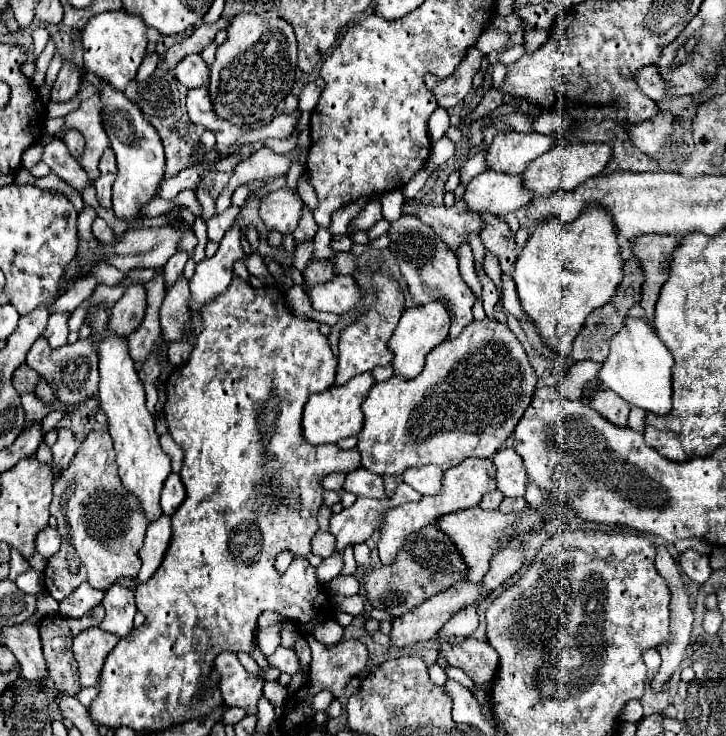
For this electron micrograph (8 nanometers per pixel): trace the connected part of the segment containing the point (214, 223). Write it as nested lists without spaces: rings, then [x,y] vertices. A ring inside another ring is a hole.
[[[229,206],[225,212],[221,212],[221,214],[215,214],[215,216],[211,216],[209,220],[207,220],[207,234],[209,234],[209,240],[213,240],[213,242],[221,242],[223,240],[223,236],[227,234],[227,230],[235,224],[235,220],[237,220],[237,216],[239,216],[239,206]]]

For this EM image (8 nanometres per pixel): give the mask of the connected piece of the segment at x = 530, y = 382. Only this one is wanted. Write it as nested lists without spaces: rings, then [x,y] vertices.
[[[483,318],[483,320],[473,320],[471,324],[465,326],[465,330],[457,336],[457,338],[447,338],[445,342],[441,342],[439,346],[435,346],[429,354],[427,354],[427,362],[425,362],[425,368],[423,372],[417,376],[417,378],[411,378],[411,380],[405,380],[401,376],[391,376],[389,380],[385,382],[377,382],[371,390],[369,390],[369,396],[365,398],[363,402],[363,414],[365,414],[365,424],[363,424],[363,430],[357,434],[357,450],[361,454],[361,466],[375,472],[375,474],[387,474],[387,476],[401,476],[403,470],[411,468],[411,466],[425,466],[425,464],[435,464],[439,466],[441,470],[447,470],[447,468],[453,468],[453,466],[459,466],[465,458],[493,458],[493,454],[503,446],[503,442],[513,434],[517,422],[521,420],[525,408],[529,406],[531,402],[531,396],[533,396],[533,390],[535,390],[535,384],[537,384],[537,376],[535,376],[535,370],[533,366],[529,364],[529,358],[527,358],[527,352],[523,348],[523,344],[517,340],[517,336],[505,326],[505,322],[499,322],[499,320],[491,320],[491,318]]]

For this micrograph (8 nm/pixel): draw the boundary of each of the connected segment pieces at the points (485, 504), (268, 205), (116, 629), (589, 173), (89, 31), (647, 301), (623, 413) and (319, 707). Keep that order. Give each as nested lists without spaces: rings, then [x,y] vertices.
[[[493,490],[493,492],[489,492],[489,494],[485,494],[485,498],[481,500],[481,508],[483,510],[497,510],[497,506],[501,504],[501,500],[503,500],[503,494],[499,492],[499,490]]]
[[[289,188],[271,192],[267,198],[263,198],[259,208],[259,218],[267,226],[269,232],[277,230],[283,236],[293,234],[293,230],[299,224],[303,210],[303,200],[297,192],[291,192]]]
[[[113,584],[105,592],[103,606],[105,606],[105,618],[99,624],[99,628],[103,632],[125,638],[133,630],[133,616],[135,616],[133,590],[127,590],[119,584]]]
[[[567,144],[567,146],[553,146],[545,156],[533,160],[527,170],[523,172],[525,188],[533,190],[535,196],[551,194],[553,190],[573,190],[587,178],[601,174],[611,158],[609,144]]]
[[[119,10],[119,12],[103,12],[93,16],[87,26],[83,28],[83,50],[85,50],[85,68],[87,74],[109,82],[117,90],[125,90],[125,86],[135,78],[137,68],[147,54],[147,36],[145,36],[145,22],[141,18]]]
[[[643,234],[641,238],[633,238],[633,254],[641,260],[645,270],[641,306],[645,308],[649,322],[653,322],[655,302],[659,298],[661,286],[669,278],[671,252],[677,248],[677,244],[679,244],[677,236],[663,234]]]
[[[601,390],[595,394],[595,398],[591,400],[591,404],[607,422],[615,424],[615,426],[627,426],[627,416],[629,416],[629,404],[621,402],[621,398],[617,398],[617,394],[609,392],[609,390]]]
[[[321,690],[321,692],[317,692],[317,694],[311,698],[311,708],[313,708],[315,712],[323,712],[323,710],[329,708],[331,700],[333,700],[333,694],[331,694],[329,690]]]

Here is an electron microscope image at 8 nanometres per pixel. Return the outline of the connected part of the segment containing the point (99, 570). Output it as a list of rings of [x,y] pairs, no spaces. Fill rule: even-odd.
[[[89,432],[87,438],[83,440],[81,448],[73,456],[69,468],[65,468],[55,478],[50,514],[57,519],[57,530],[63,537],[59,552],[53,558],[47,560],[47,568],[45,568],[45,588],[47,588],[47,592],[55,600],[67,598],[81,582],[89,582],[93,588],[107,590],[119,576],[137,576],[139,574],[139,570],[141,570],[139,550],[143,548],[143,538],[145,538],[147,522],[145,522],[145,516],[141,514],[141,506],[137,506],[137,500],[131,494],[125,494],[125,490],[121,490],[121,482],[117,478],[117,466],[115,466],[113,440],[111,440],[111,436],[107,432]],[[71,484],[75,484],[77,490],[75,490],[73,498],[69,500],[69,504],[65,508],[65,514],[61,514],[61,506],[59,506],[61,494]],[[69,544],[75,546],[79,558],[81,558],[79,574],[69,574],[69,570],[67,570],[67,558],[65,556],[67,556]]]

